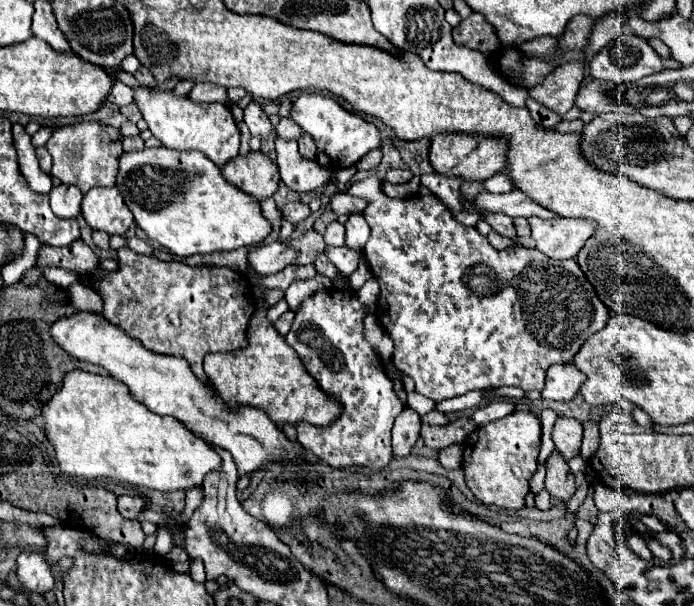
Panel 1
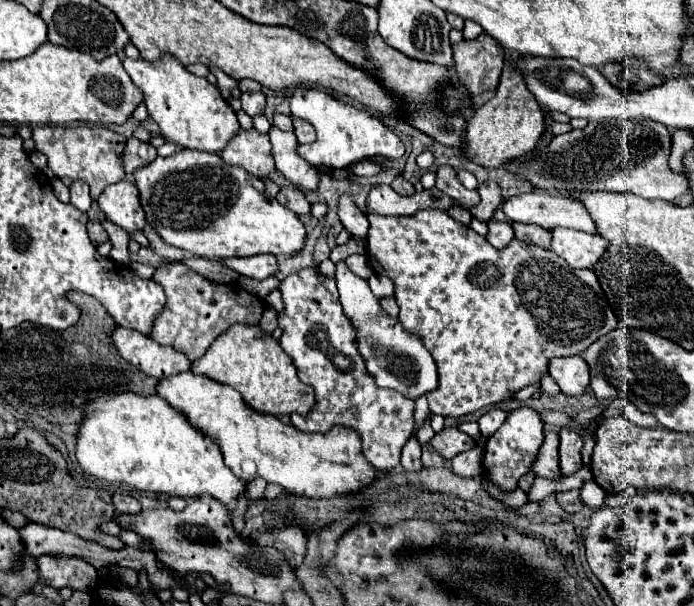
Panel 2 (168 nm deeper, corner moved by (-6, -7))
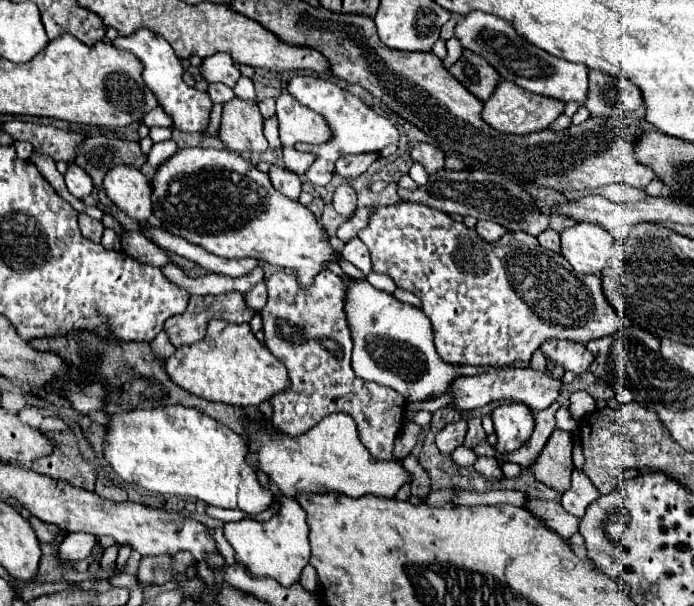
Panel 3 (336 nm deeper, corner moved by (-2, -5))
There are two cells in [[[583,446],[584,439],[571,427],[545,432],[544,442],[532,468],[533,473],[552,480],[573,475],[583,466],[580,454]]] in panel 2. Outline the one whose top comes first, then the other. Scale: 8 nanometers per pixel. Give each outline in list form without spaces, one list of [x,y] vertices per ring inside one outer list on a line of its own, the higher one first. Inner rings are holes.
[[[561,427],[556,431],[559,436],[559,457],[562,476],[570,476],[583,466],[580,452],[584,439],[571,427]]]
[[[556,431],[545,432],[544,442],[535,459],[532,471],[536,476],[545,477],[545,479],[561,479],[559,436]]]

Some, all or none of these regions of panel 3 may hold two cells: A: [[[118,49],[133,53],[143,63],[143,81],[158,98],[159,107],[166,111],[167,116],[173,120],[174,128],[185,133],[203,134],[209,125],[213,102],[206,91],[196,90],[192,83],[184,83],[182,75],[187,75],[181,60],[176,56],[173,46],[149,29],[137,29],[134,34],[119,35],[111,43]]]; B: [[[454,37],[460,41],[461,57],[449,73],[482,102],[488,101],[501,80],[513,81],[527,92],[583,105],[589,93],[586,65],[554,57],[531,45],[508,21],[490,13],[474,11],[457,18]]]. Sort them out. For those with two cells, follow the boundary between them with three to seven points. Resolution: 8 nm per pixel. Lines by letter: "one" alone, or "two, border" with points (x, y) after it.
A: one
B: two, border (464, 51), (467, 49), (479, 54), (497, 72), (501, 79)

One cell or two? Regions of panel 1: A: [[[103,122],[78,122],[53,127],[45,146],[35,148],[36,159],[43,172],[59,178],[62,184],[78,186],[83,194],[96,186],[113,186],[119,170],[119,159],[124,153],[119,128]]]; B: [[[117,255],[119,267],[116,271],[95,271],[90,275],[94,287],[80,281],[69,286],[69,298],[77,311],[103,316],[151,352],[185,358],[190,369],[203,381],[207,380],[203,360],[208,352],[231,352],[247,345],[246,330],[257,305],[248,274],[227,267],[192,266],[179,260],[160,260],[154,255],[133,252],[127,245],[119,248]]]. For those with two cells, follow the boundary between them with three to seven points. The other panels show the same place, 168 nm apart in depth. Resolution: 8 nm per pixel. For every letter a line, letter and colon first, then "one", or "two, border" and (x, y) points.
A: two, border (44, 147), (51, 157), (49, 172)
B: two, border (94, 287), (103, 302), (103, 315)

